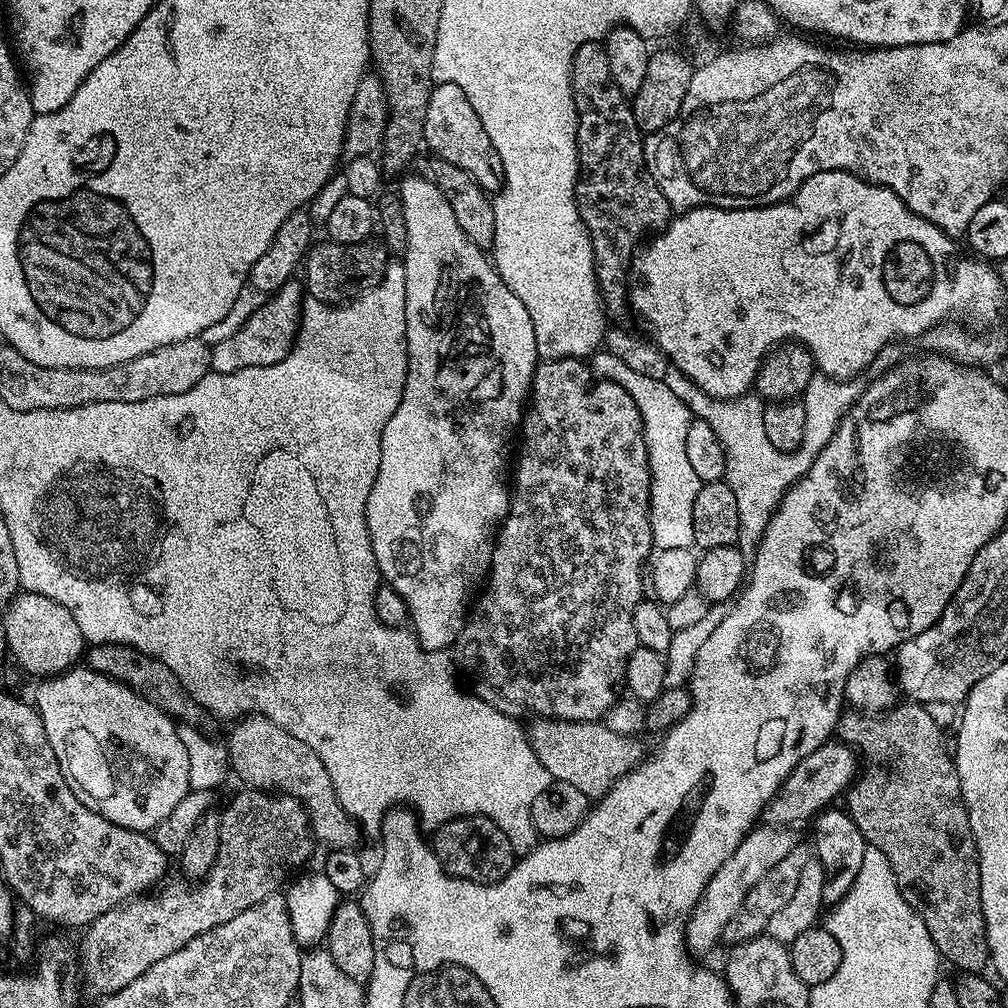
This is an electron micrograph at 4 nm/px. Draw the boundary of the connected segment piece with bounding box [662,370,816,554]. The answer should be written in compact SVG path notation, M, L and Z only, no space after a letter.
M679 370L671 371L663 373L664 383L670 386L670 390L674 390L674 394L678 394L678 398L682 398L682 402L686 402L695 419L707 422L710 430L718 434L718 442L722 442L722 476L730 490L734 490L734 498L738 498L736 544L745 554L755 553L772 513L779 509L780 499L797 480L808 473L816 459L812 457L812 452L808 452L808 448L797 448L795 452L779 452L774 450L774 446L770 446L770 438L766 438L764 425L765 405L759 395L745 394L735 400L714 400Z

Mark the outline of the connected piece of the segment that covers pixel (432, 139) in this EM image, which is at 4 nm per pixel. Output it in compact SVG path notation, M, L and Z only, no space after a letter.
M440 82L433 87L430 102L426 106L426 130L424 143L433 157L454 162L462 170L466 170L484 187L485 192L495 194L504 183L504 167L502 158L498 158L498 150L494 150L494 142L490 142L490 134L486 134L486 126L482 126L482 118L474 114L474 106L470 106L468 96L462 89L450 82Z

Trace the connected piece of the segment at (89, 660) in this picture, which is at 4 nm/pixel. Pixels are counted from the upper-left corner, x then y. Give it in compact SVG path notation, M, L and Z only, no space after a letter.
M125 644L91 645L85 653L84 662L96 673L102 673L103 676L133 689L179 723L199 725L200 720L206 716L203 706L185 690L170 666L138 651L137 648L127 647Z

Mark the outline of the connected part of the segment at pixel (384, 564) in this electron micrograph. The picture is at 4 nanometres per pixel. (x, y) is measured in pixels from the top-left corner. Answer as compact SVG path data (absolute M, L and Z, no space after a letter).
M405 175L403 177L405 180L401 182L400 188L398 187L398 195L402 202L402 210L406 214L406 246L408 247L402 254L402 263L404 265L404 273L406 274L406 346L408 347L408 373L406 374L406 382L404 383L402 402L398 402L398 410L394 414L394 418L390 418L390 422L386 422L386 430L382 434L382 458L378 462L378 478L374 478L374 486L370 490L370 498L366 502L366 526L370 534L370 542L374 546L374 558L380 567L380 575L383 583L387 587L398 590L398 594L402 594L402 598L408 607L408 618L411 627L414 629L416 637L420 639L421 646L428 652L443 652L451 649L455 645L458 634L464 628L464 621L469 615L470 605L474 600L474 593L485 583L492 566L492 552L496 548L498 529L503 524L504 517L508 514L508 506L510 503L510 456L508 460L508 447L511 444L513 447L514 441L517 439L520 431L520 425L523 421L526 405L532 391L532 375L536 373L538 357L536 354L536 339L534 338L534 322L530 322L530 313L526 311L526 306L522 306L522 302L518 302L516 295L502 282L502 278L496 273L495 264L486 255L485 249L474 246L474 242L470 242L470 238L466 238L466 230L462 230L462 226L458 226L458 221L454 218L454 210L450 210L450 202L446 202L446 194L442 194L442 190L438 190L436 183L427 175L407 176Z

